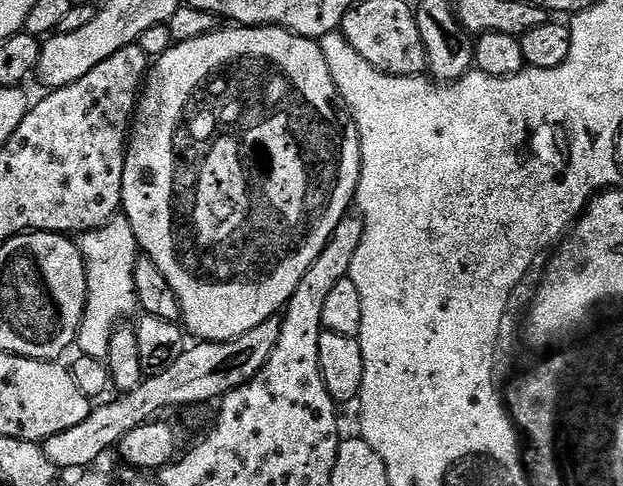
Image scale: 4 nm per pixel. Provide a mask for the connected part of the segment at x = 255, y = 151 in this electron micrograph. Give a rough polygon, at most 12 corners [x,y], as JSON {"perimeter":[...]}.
{"perimeter":[[321,42],[153,60],[121,210],[195,340],[275,318],[358,194]]}

